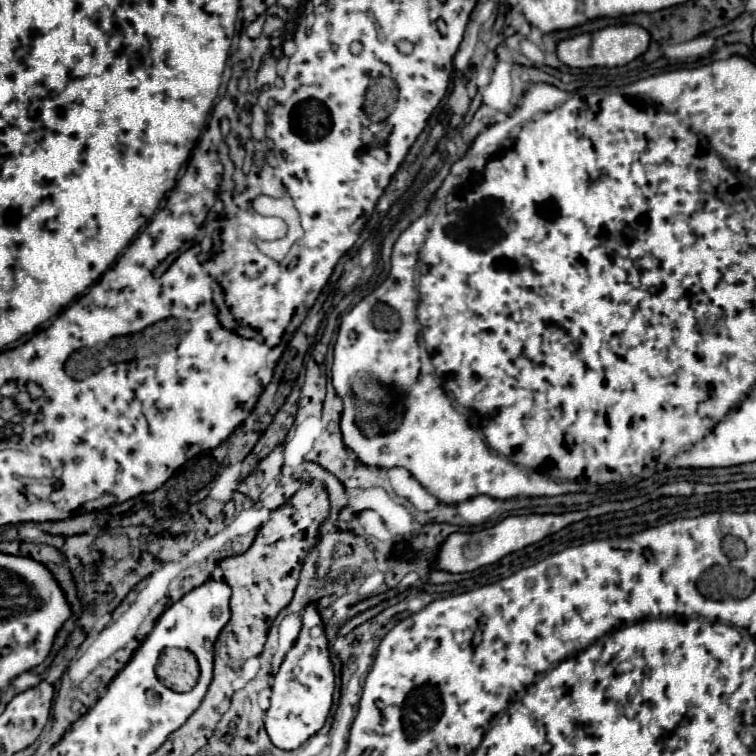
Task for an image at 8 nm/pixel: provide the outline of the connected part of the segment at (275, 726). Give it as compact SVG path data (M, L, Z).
M318 604L304 610L304 624L298 642L288 650L278 674L274 676L270 708L266 712L266 734L280 750L300 748L312 734L316 734L328 720L334 696L334 666L330 660L328 638Z

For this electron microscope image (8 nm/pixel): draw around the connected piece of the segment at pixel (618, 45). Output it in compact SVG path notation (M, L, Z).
M616 24L616 26L606 26L602 30L596 32L588 32L588 34L578 34L572 38L566 38L558 44L558 58L560 62L564 62L566 66L572 68L590 68L590 66L624 66L628 62L632 62L634 58L638 58L640 54L646 52L650 44L650 34L638 26L638 24Z

